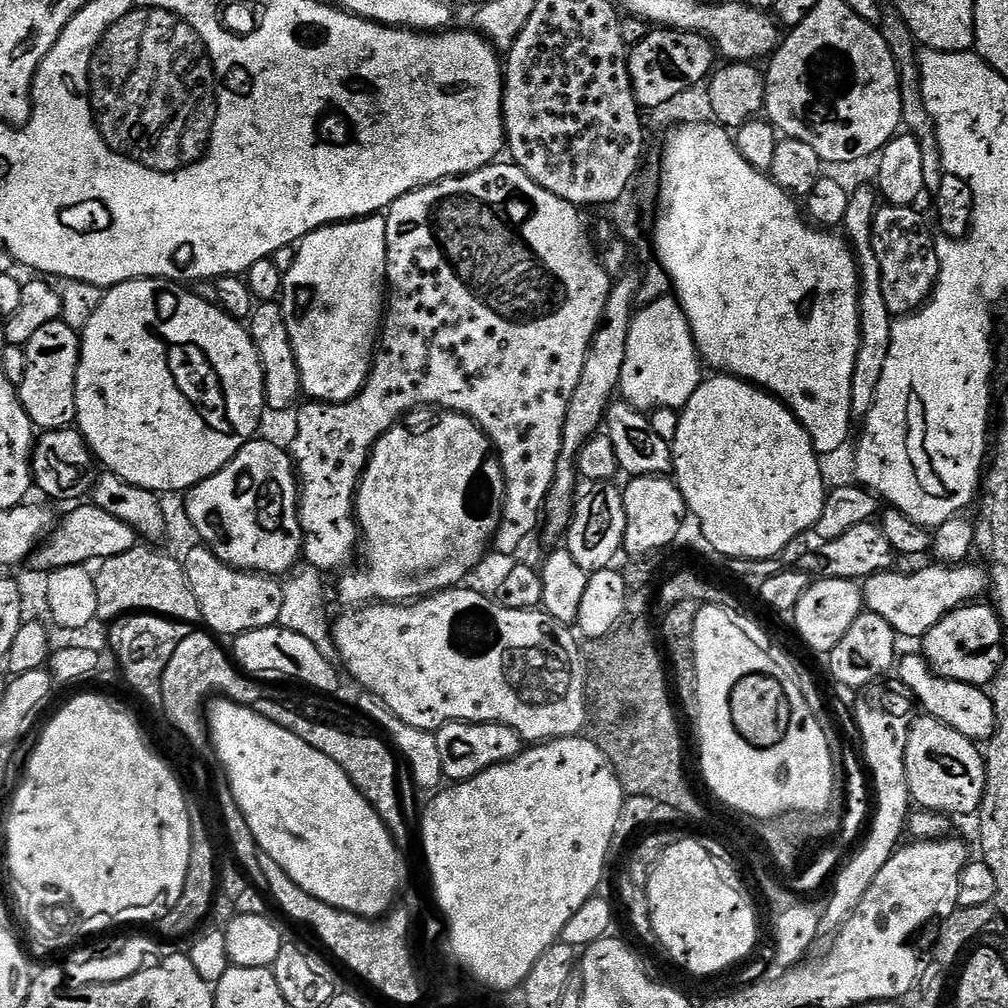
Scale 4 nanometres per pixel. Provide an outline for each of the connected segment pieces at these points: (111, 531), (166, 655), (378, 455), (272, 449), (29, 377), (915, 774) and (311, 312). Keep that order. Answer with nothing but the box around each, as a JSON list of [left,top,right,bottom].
[[30,502,137,574],[107,614,189,706],[339,410,504,606],[184,438,304,578],[18,319,81,432],[906,716,984,818],[282,214,388,404]]

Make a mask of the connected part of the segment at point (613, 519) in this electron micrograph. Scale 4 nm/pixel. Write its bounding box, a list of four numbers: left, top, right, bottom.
[566,483,626,574]

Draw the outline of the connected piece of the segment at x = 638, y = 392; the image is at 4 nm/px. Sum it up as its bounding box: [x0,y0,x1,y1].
[618,294,702,414]

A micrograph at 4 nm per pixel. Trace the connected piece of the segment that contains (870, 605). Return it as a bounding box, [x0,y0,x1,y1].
[862,562,990,638]

